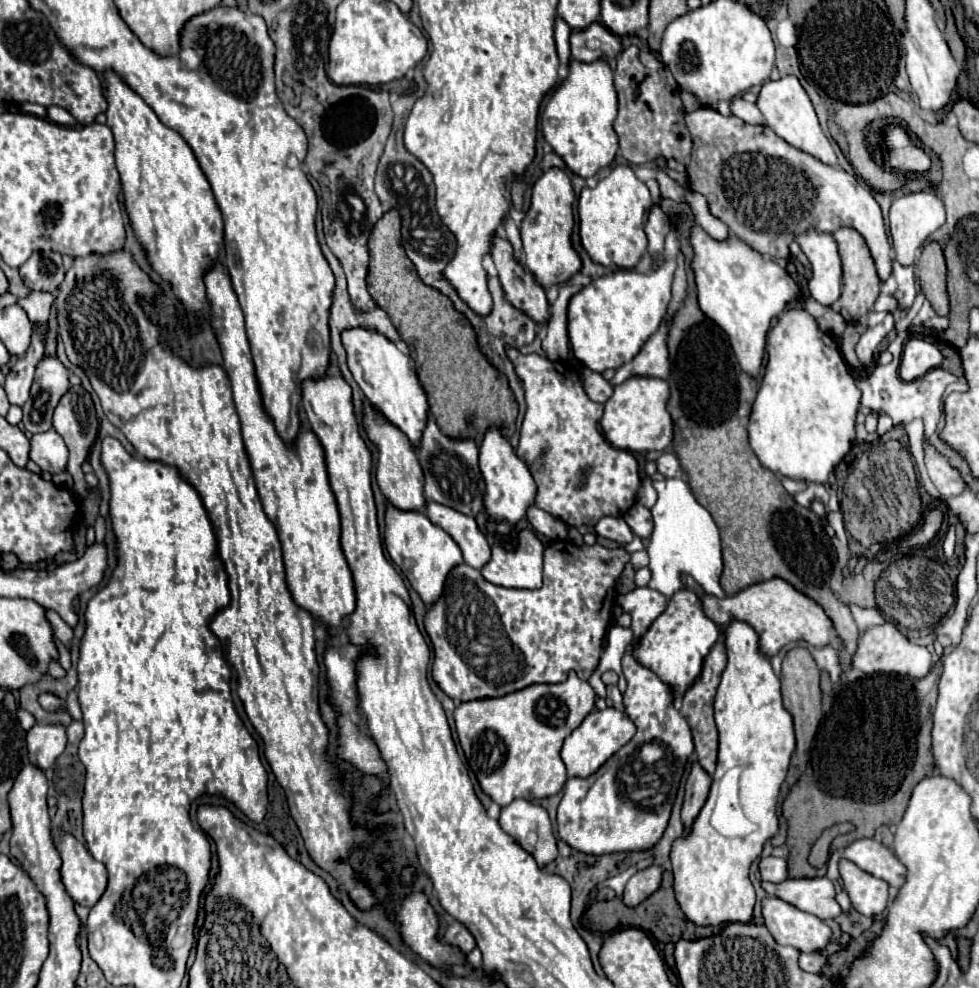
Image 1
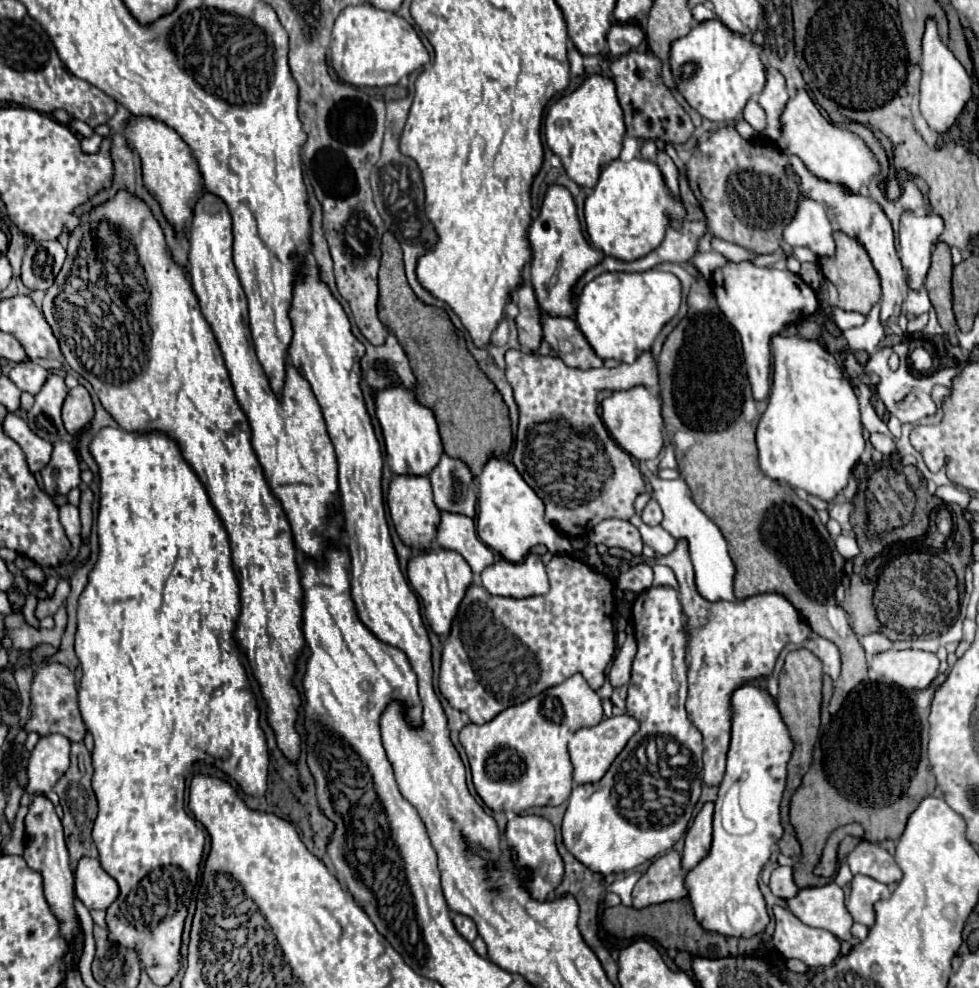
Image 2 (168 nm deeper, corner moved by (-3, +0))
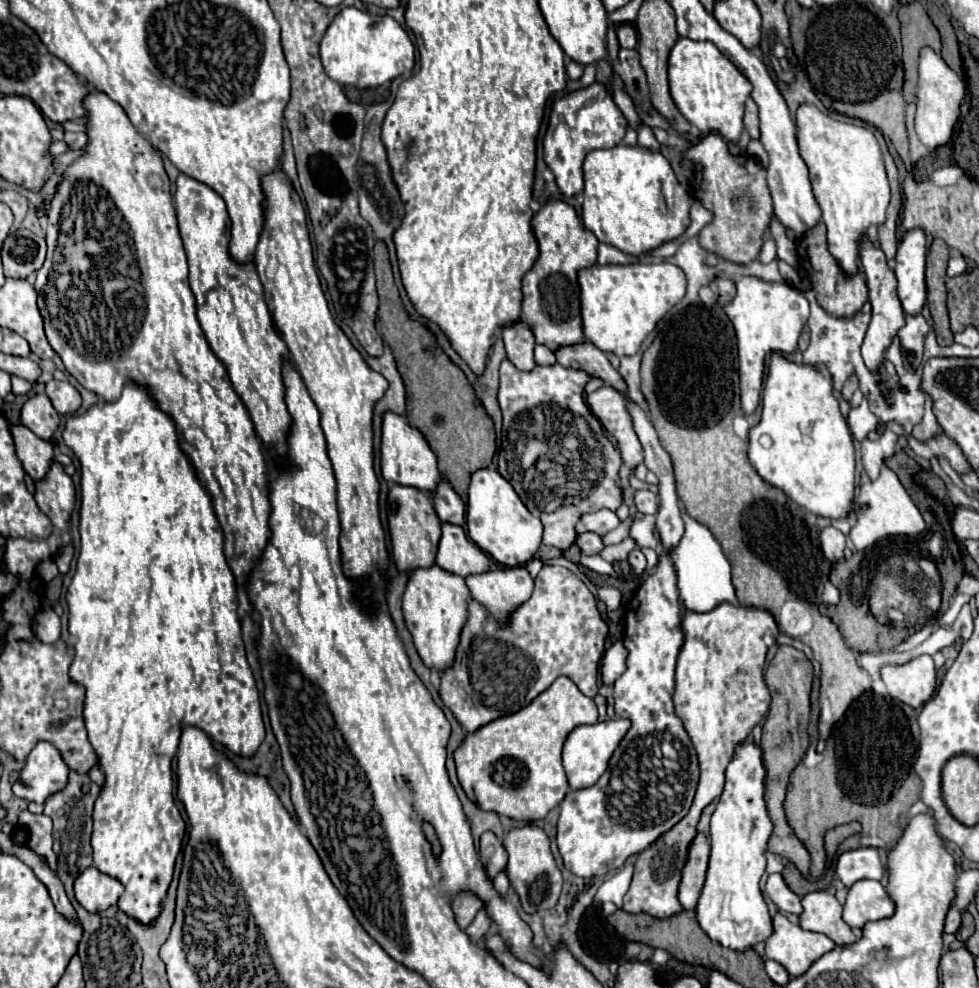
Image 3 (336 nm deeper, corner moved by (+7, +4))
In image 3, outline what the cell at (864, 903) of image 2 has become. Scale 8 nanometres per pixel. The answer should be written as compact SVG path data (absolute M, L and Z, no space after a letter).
M861 879L849 887L843 907L843 919L849 927L863 927L867 921L893 915L893 901L885 895L885 887L879 881Z

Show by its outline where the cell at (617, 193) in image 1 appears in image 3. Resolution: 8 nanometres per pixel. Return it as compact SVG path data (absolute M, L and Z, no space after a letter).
M617 145L611 149L591 151L583 163L585 191L583 191L583 211L581 219L587 231L591 231L601 243L613 245L629 255L645 255L647 251L659 247L661 243L679 237L689 225L691 191L689 187L677 183L669 161L661 153L653 153L643 147Z

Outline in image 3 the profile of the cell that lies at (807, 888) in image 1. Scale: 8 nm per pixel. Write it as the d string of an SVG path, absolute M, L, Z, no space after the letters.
M813 891L801 897L803 913L799 915L799 925L807 931L817 931L827 935L837 945L855 943L851 927L841 919L841 903L829 891Z

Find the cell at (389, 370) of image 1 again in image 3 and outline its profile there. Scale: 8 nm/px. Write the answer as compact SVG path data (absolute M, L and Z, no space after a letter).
M387 411L383 415L383 427L381 427L381 473L385 481L393 481L399 485L411 485L421 491L435 491L437 481L441 479L439 469L437 469L437 459L435 453L431 451L425 435L417 429L411 427L405 419L405 415L397 415L393 411Z

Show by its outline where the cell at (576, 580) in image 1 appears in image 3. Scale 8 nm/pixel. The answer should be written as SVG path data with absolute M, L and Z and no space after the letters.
M543 565L543 569L541 569L539 575L537 575L537 581L535 581L535 591L533 591L533 595L529 597L529 601L525 601L523 605L519 605L519 607L511 613L507 625L501 625L501 623L499 623L499 621L497 621L497 619L495 619L479 601L475 601L475 599L469 603L467 611L469 611L469 615L467 615L467 621L465 621L465 625L463 625L463 629L461 629L461 641L459 641L459 647L457 647L455 661L453 661L453 665L449 665L449 667L445 667L445 669L441 671L439 695L441 695L443 703L445 703L445 707L449 707L449 709L453 711L453 715L457 717L457 721L459 721L469 733L475 731L475 729L479 729L481 725L485 725L485 723L489 723L489 721L501 717L501 715L519 711L523 705L531 703L539 693L543 693L559 675L567 675L569 679L573 679L575 685L577 685L587 697L595 697L595 695L597 695L597 689L599 689L599 687L597 687L597 669L599 669L599 661L601 661L603 651L605 651L607 623L601 619L601 615L599 615L599 611L597 611L597 601L595 601L593 593L591 593L591 591L587 589L587 585L585 585L573 571L569 571L567 567Z

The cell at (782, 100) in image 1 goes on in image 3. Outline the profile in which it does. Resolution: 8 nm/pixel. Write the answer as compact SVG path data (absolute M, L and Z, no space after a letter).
M801 103L795 113L795 125L799 151L809 169L813 195L821 207L821 219L827 225L829 249L841 269L847 275L853 275L859 271L857 257L861 235L883 223L889 205L889 181L879 143L869 129L837 121L811 103Z

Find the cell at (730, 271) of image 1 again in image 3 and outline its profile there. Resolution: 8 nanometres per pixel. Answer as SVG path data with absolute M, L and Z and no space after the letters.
M753 275L735 279L735 291L735 297L729 303L723 303L723 311L735 327L741 375L741 405L745 415L751 415L759 405L765 359L773 351L791 353L797 349L801 327L809 317L809 301L789 283L769 283Z

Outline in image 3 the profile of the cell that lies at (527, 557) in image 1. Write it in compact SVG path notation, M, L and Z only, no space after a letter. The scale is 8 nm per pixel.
M525 565L489 569L485 573L465 577L465 583L471 597L487 607L487 611L501 623L507 621L513 609L531 597L535 587L535 579Z

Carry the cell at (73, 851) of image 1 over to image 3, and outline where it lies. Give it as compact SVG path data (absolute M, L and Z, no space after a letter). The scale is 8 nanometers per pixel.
M95 867L81 871L81 875L77 875L73 883L73 889L77 901L91 913L105 911L107 907L115 905L119 895L123 893L123 885L117 879L97 871Z

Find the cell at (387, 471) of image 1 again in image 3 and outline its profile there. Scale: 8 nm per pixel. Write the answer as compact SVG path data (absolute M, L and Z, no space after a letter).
M395 483L389 489L389 503L393 503L393 511L389 513L389 533L397 569L411 573L417 567L431 567L441 537L441 521L433 509L431 497L425 495L425 491L417 491L417 487L401 487Z

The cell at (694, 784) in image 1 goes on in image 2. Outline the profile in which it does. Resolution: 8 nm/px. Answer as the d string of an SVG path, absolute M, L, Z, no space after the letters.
M705 803L685 835L685 849L683 849L683 871L685 873L689 873L701 859L707 857L711 849L711 839L713 839L711 823L713 823L713 803Z

